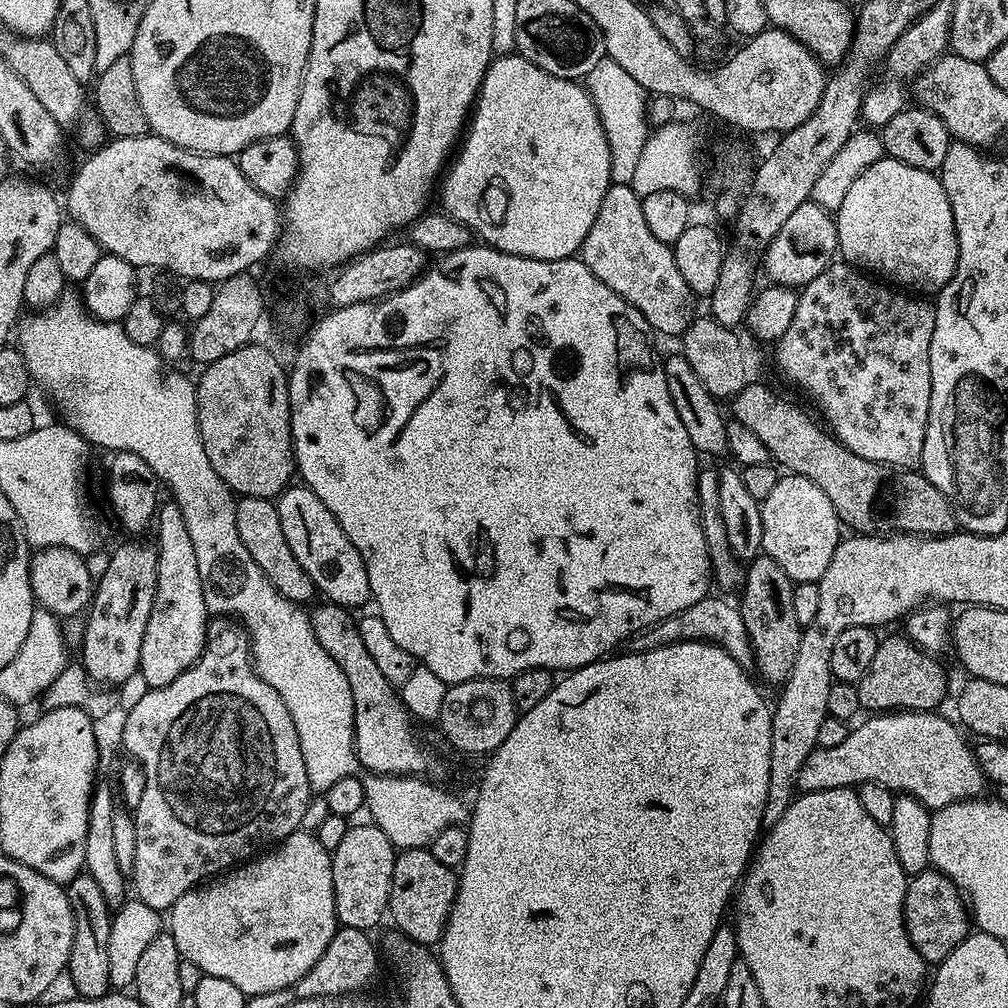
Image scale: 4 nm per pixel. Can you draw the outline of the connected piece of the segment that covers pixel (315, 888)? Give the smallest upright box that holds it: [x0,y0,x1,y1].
[170,830,338,997]

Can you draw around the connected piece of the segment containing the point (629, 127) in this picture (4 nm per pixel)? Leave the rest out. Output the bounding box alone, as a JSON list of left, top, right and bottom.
[584,57,650,184]

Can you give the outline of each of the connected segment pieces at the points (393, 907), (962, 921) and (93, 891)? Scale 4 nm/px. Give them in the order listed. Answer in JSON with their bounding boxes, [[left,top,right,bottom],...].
[[387,848,457,946],[904,872,970,965],[66,874,113,998]]

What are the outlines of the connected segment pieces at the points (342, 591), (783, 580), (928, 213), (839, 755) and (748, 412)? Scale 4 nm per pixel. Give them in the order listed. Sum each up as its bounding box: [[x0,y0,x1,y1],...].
[[275,486,372,610],[738,555,802,685],[834,158,958,294],[796,710,986,810],[730,382,957,536]]

